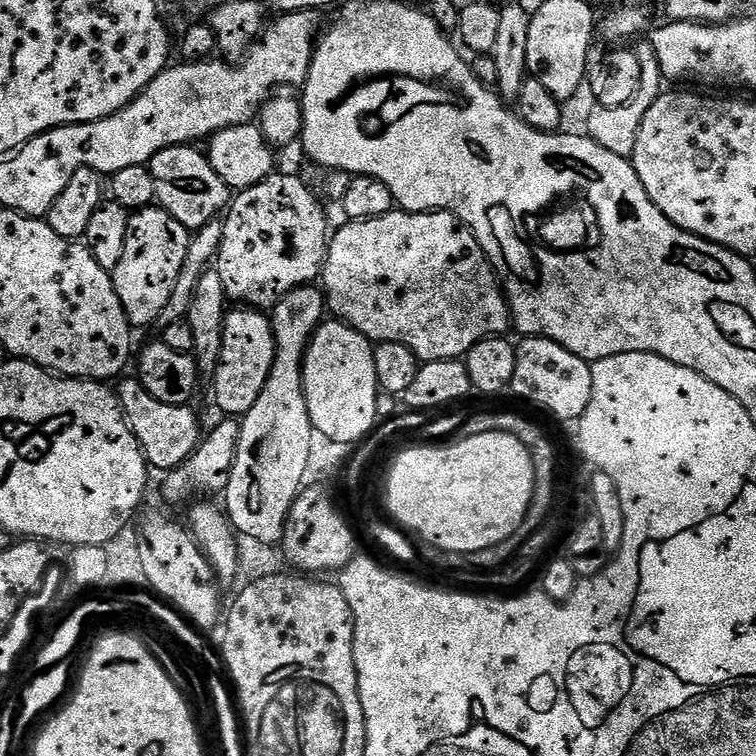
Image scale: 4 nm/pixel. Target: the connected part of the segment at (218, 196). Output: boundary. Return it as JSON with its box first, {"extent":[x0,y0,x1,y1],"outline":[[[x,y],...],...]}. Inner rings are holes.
{"extent":[150,146,230,230],"outline":[[[196,146],[162,150],[150,162],[159,207],[167,210],[182,226],[195,230],[217,219],[230,203],[230,189],[210,166],[207,155]]]}

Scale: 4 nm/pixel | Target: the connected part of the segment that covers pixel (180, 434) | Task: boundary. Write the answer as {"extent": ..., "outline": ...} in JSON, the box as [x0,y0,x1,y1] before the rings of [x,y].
{"extent":[118,379,202,474],"outline":[[[139,379],[119,381],[118,395],[120,408],[124,411],[124,417],[128,419],[128,425],[132,433],[138,438],[140,449],[144,451],[149,465],[153,469],[161,468],[161,473],[167,474],[178,465],[184,464],[192,457],[202,439],[200,432],[200,420],[191,411],[189,405],[170,406],[166,402],[158,402],[154,394],[150,394]]]}

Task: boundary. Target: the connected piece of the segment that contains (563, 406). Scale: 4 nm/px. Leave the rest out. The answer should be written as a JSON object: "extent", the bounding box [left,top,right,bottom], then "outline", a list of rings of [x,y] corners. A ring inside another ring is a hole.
{"extent":[510,336,593,422],"outline":[[[530,336],[516,344],[514,378],[510,385],[510,392],[514,395],[553,412],[560,420],[576,422],[586,406],[590,406],[593,390],[592,364],[578,358],[578,354],[570,354],[570,350],[558,346],[558,342],[541,336]]]}

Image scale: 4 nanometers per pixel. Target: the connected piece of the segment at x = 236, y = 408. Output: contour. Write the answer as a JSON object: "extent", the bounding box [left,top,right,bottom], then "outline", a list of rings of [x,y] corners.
{"extent":[214,306,276,418],"outline":[[[240,306],[235,310],[229,311],[224,318],[222,354],[214,377],[216,404],[228,418],[244,417],[250,406],[258,402],[258,394],[262,394],[262,386],[266,386],[266,378],[270,378],[276,353],[271,319],[263,311],[247,306]]]}

